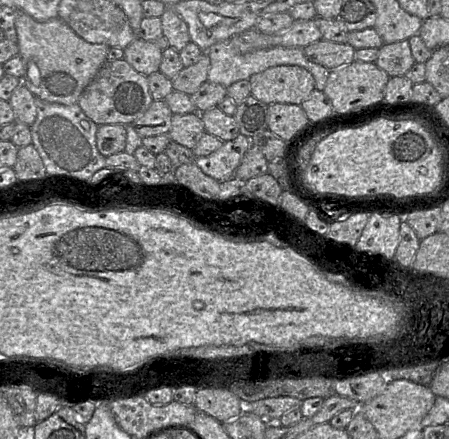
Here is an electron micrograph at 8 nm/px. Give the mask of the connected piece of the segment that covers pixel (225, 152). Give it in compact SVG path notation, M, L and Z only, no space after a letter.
M239 133L211 154L196 157L195 163L208 176L218 181L229 180L250 146L251 138Z

